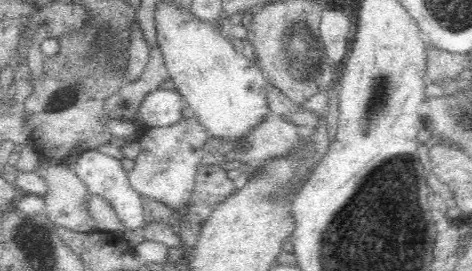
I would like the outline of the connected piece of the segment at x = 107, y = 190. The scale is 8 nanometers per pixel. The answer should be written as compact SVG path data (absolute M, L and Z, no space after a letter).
M80 151L76 153L74 159L74 173L84 181L84 185L88 187L88 195L90 197L102 197L110 203L110 207L116 211L116 215L120 217L122 225L126 227L126 231L132 233L142 233L146 229L146 219L144 219L144 209L142 209L142 197L138 195L138 191L130 185L130 179L126 177L126 171L122 169L122 163L110 155L96 151Z

